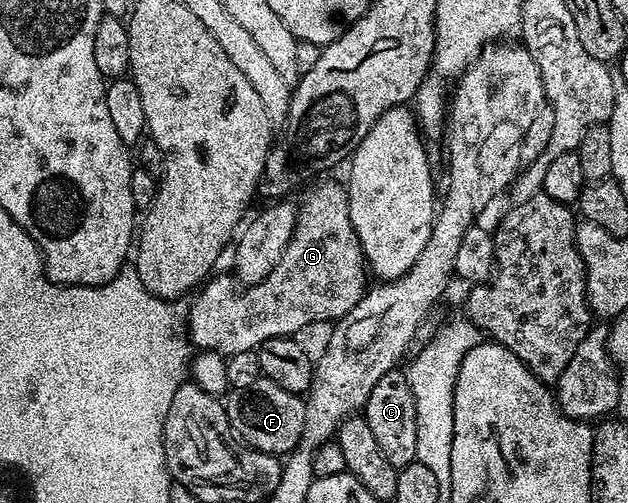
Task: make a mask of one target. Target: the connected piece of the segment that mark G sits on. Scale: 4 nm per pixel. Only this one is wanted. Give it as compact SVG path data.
M321 178L313 182L318 184L311 185L309 193L302 198L297 208L297 225L291 234L291 240L287 242L287 250L283 250L283 258L275 262L275 270L271 270L271 274L267 274L263 282L242 287L240 289L242 292L237 296L239 284L232 275L229 275L230 277L214 275L192 297L194 300L189 312L187 308L187 328L189 324L188 339L191 344L193 339L194 349L217 352L226 358L240 352L251 352L260 348L263 342L271 338L296 337L297 331L307 327L308 324L317 324L320 320L339 321L365 297L367 265L365 256L361 252L359 238L351 226L349 194L346 185L325 179L329 178Z

